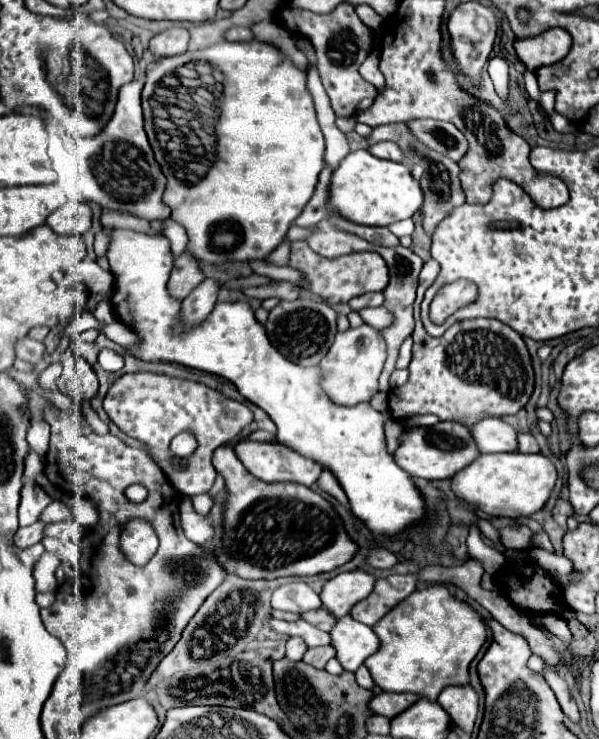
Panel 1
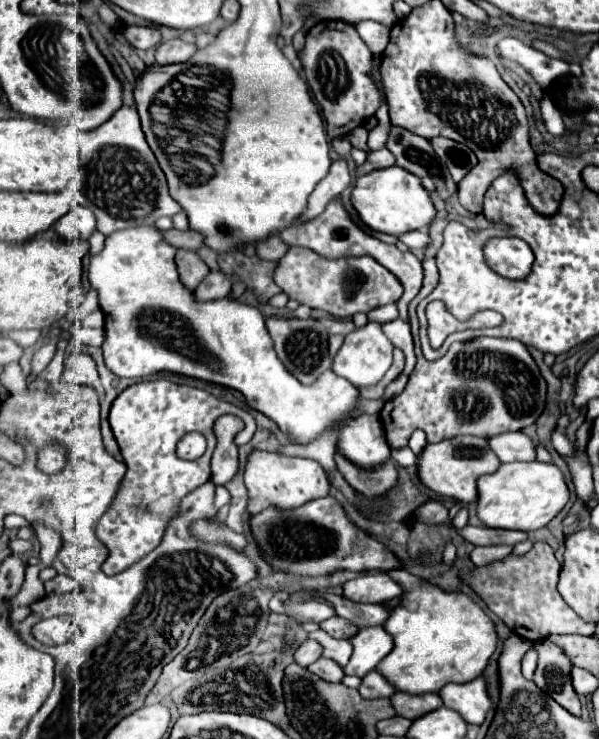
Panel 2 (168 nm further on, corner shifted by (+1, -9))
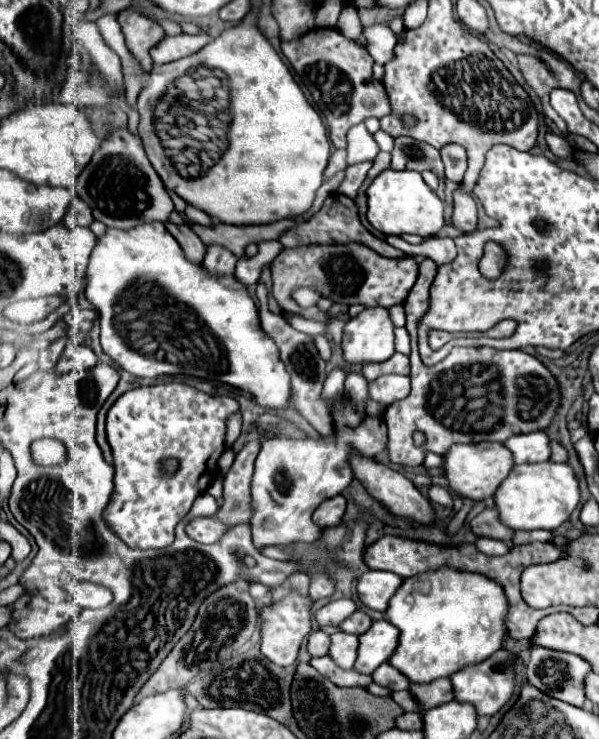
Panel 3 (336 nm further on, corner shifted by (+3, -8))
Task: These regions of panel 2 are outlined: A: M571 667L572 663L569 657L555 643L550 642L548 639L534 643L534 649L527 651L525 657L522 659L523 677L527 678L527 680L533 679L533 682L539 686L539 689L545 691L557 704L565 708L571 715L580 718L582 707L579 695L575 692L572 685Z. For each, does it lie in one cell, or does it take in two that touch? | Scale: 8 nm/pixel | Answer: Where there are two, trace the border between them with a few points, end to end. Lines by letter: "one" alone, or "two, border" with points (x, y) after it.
A: two, border (534, 648), (537, 655), (537, 664), (532, 678)

